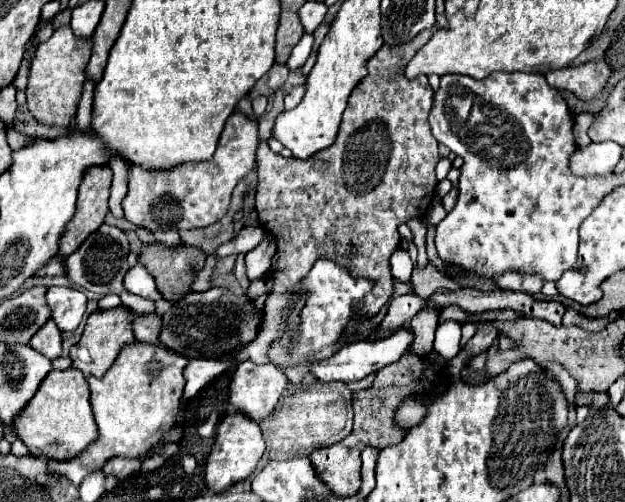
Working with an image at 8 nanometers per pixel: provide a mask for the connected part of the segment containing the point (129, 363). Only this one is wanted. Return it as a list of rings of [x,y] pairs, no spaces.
[[[135,342],[121,348],[117,360],[103,378],[87,378],[91,388],[91,408],[99,432],[97,440],[89,444],[81,456],[67,462],[49,460],[49,468],[67,476],[73,486],[79,486],[85,476],[101,470],[103,464],[115,456],[143,458],[175,424],[185,388],[183,370],[187,362],[189,360],[185,356],[173,354],[163,346]]]

